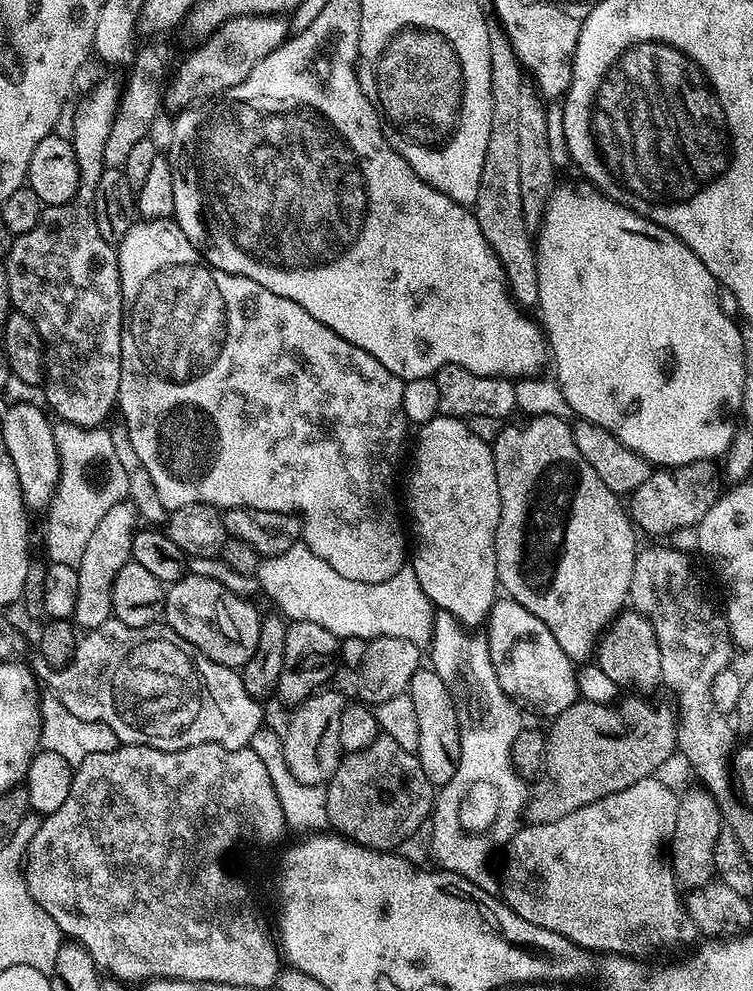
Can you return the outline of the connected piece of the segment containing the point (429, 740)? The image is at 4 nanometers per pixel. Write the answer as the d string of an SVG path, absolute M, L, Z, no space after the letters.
M421 666L410 678L407 688L408 697L414 702L414 711L418 713L418 750L416 757L420 760L422 770L426 770L426 778L434 786L443 786L454 778L454 770L458 770L458 758L460 757L460 734L462 720L456 717L456 700L452 697L449 681L442 679L431 666Z

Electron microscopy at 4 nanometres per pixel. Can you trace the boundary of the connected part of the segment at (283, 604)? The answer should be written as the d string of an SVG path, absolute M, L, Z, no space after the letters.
M298 542L282 554L263 557L255 577L260 582L260 592L274 600L281 608L277 609L289 621L318 622L318 626L326 626L326 630L330 630L330 634L334 634L340 640L362 638L371 641L378 639L379 636L389 636L390 638L404 638L416 643L421 650L427 649L432 643L434 605L430 602L430 598L426 598L410 566L400 568L398 574L382 582L355 581L354 578L346 578L338 574L338 570L334 570L330 562L324 562L318 554L314 554L314 550L308 548L307 544Z

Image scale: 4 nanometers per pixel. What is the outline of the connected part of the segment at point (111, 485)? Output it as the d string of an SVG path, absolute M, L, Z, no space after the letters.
M59 421L55 428L60 431L57 442L60 462L59 484L51 508L47 509L48 529L44 532L44 548L51 563L65 563L77 567L83 551L94 534L94 529L106 511L118 501L127 499L129 482L114 451L108 428L86 428Z

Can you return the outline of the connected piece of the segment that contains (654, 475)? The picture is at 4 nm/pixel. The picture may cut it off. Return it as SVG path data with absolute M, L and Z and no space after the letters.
M710 460L684 464L681 468L661 467L649 471L646 482L642 482L642 486L638 486L630 496L630 515L635 527L641 533L649 532L652 536L668 538L680 528L699 524L722 494L716 474L718 478L717 465Z

